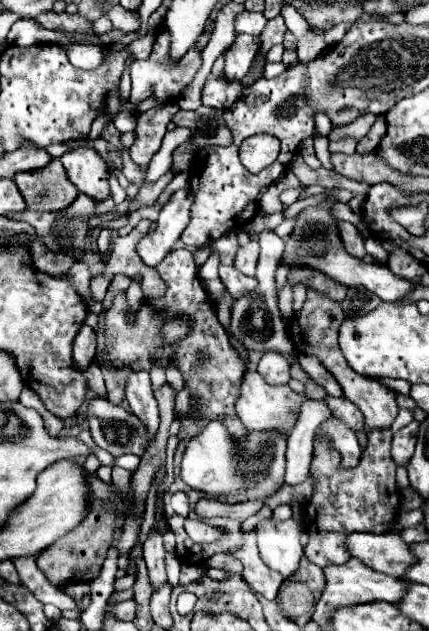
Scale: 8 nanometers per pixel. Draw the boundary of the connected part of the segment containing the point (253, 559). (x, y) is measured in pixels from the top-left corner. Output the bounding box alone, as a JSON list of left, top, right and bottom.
[231,534,283,600]

